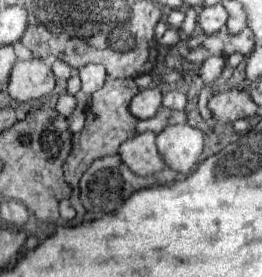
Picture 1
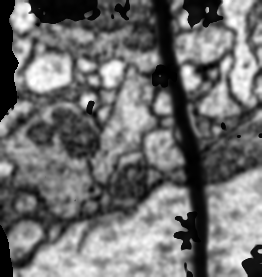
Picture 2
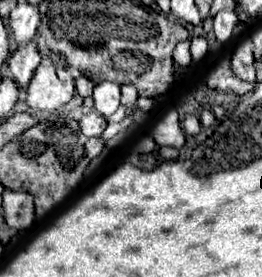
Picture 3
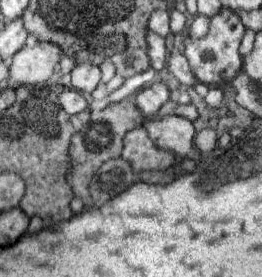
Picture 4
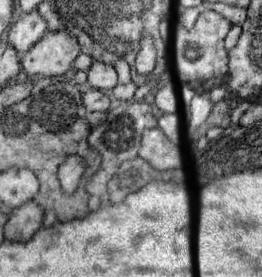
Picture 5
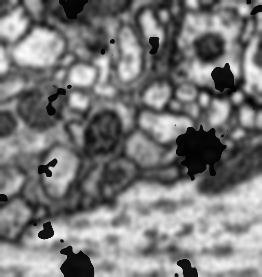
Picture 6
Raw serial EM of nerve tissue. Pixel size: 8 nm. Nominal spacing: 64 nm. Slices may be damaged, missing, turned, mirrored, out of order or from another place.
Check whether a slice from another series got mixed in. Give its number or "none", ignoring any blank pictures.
none

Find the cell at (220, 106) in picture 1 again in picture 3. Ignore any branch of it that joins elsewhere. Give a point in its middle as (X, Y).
(223, 78)

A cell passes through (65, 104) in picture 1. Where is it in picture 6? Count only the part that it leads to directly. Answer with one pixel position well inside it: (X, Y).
(77, 99)

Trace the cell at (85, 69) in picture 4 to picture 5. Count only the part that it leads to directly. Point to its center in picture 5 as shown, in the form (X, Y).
(102, 77)

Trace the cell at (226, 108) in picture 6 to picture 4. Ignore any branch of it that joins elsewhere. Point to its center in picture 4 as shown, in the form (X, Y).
(215, 99)

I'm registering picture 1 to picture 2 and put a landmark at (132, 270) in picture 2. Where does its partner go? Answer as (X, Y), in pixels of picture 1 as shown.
(113, 273)

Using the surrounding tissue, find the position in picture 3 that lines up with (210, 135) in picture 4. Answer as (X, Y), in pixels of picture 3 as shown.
(193, 117)

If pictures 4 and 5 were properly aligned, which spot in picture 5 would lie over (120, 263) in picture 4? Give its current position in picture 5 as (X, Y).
(136, 263)

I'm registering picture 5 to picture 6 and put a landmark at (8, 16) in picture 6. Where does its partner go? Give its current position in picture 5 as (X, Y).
(24, 16)

